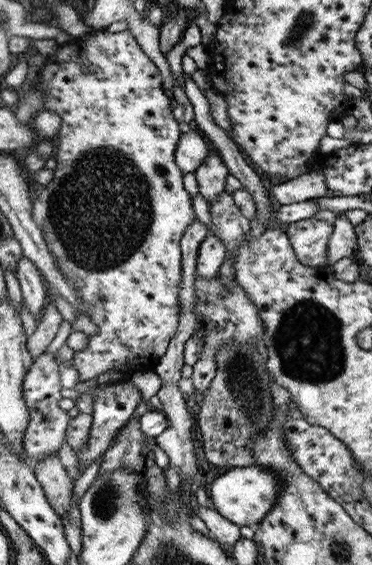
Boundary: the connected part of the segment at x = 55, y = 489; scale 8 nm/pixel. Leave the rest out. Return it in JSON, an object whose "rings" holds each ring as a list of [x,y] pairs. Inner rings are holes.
{"rings":[[[57,455],[42,458],[42,463],[33,466],[32,469],[48,505],[56,515],[64,517],[72,507],[74,483],[68,478]]]}

